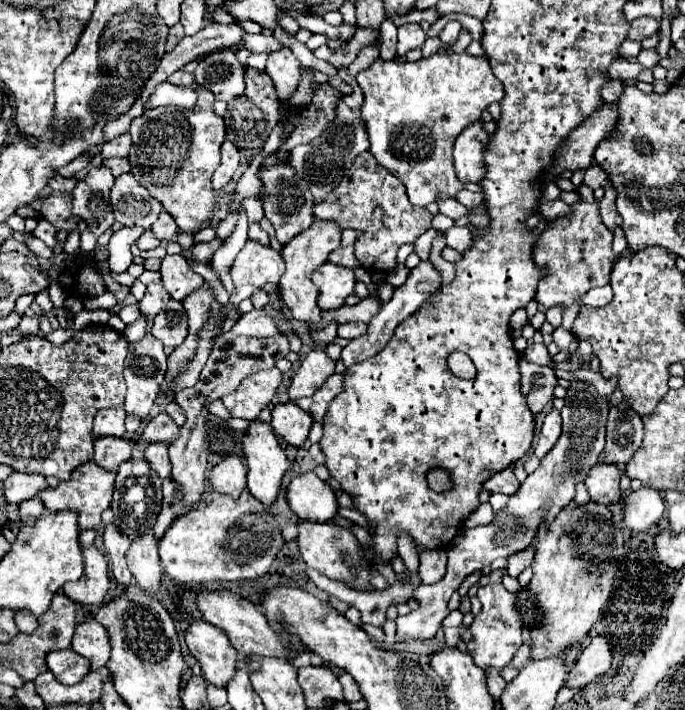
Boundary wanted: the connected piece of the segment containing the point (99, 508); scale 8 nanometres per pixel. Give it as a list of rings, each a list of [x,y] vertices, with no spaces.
[[[85,462],[71,472],[71,480],[59,482],[57,488],[41,490],[39,498],[43,500],[43,504],[49,512],[77,510],[79,512],[79,528],[87,530],[87,528],[97,528],[101,524],[101,514],[113,502],[113,488],[115,488],[115,472],[109,472],[101,466],[97,466],[95,462]]]

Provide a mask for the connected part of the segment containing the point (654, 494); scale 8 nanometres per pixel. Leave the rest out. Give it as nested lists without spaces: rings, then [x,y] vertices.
[[[641,486],[639,490],[629,492],[625,502],[625,524],[635,532],[651,528],[665,516],[663,496],[651,486]]]

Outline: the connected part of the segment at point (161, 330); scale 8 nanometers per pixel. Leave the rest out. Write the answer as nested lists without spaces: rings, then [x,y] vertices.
[[[169,300],[165,310],[159,312],[153,320],[151,328],[153,336],[161,340],[169,348],[177,348],[187,338],[187,314],[183,310],[183,304],[177,300]]]

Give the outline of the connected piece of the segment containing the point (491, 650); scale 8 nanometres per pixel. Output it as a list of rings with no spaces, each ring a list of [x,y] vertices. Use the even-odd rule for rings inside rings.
[[[501,582],[479,588],[477,596],[483,604],[483,610],[481,610],[481,614],[475,616],[475,620],[471,624],[473,640],[467,644],[467,648],[473,652],[473,660],[477,666],[481,666],[481,668],[495,666],[501,670],[505,664],[509,664],[513,660],[517,648],[523,644],[521,632],[525,628],[525,618],[523,618],[517,598],[513,594],[509,594]]]

